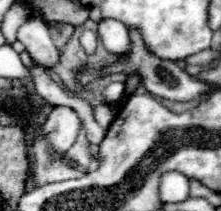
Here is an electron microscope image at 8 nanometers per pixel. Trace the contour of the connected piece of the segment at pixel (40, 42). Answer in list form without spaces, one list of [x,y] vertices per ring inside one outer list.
[[[40,16],[28,18],[18,28],[18,40],[24,44],[26,52],[36,64],[46,68],[54,68],[56,64],[60,64],[60,52],[56,50],[50,32],[46,28],[46,22]]]

